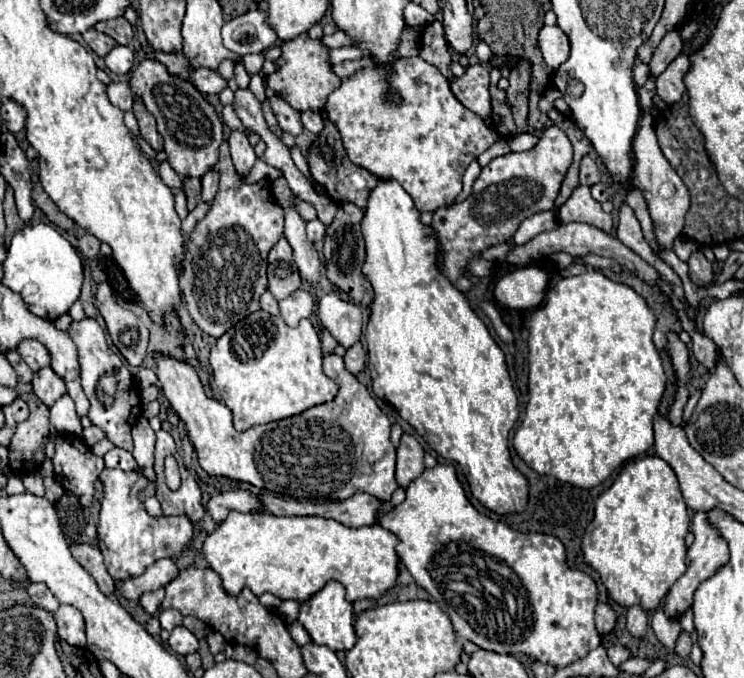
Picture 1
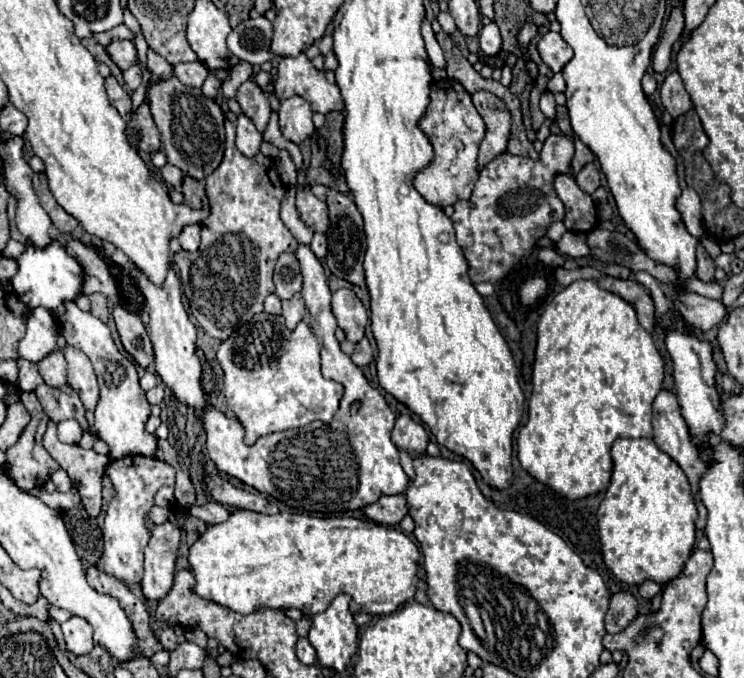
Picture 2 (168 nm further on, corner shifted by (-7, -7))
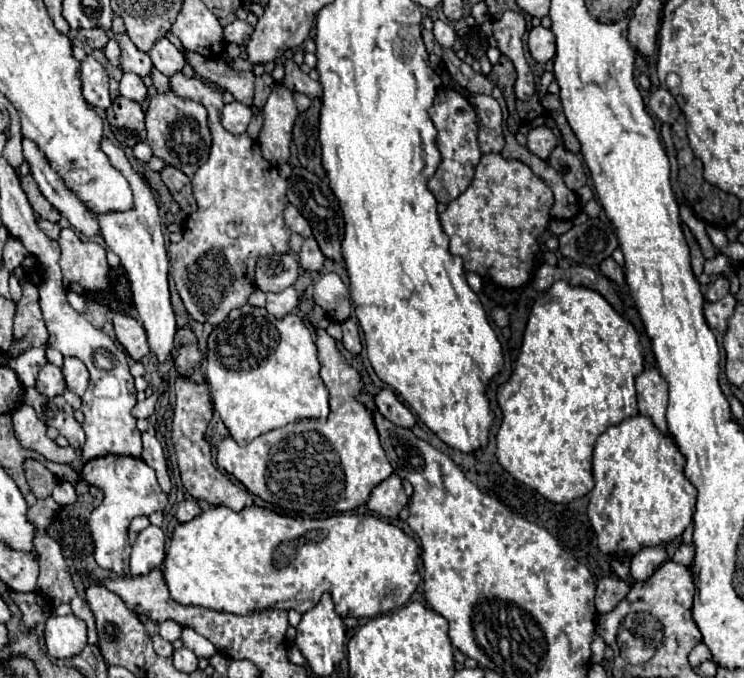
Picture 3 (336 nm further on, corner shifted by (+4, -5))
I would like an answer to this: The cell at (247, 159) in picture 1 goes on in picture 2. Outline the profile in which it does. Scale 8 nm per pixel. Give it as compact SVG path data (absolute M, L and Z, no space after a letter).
M240 114L236 118L236 146L238 150L252 158L260 152L260 142L262 142L262 134L256 130L256 126L252 124L252 120L244 114Z

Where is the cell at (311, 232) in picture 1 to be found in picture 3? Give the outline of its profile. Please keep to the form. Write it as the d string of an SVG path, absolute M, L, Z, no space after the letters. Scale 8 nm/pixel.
M307 238L301 252L299 252L299 264L305 268L305 270L315 270L319 272L321 266L323 266L323 254L315 242L315 238Z

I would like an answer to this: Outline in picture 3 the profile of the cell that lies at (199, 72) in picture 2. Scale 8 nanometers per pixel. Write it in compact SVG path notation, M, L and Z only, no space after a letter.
M167 38L157 40L155 46L149 50L149 56L151 56L155 68L159 72L163 72L167 78L177 74L177 72L181 72L183 66L185 66L183 54Z

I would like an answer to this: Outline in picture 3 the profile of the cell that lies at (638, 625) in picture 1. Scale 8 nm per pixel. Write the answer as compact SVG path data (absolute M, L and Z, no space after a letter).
M657 546L657 548L645 548L641 552L637 552L631 558L631 578L635 582L645 582L645 578L649 578L667 558L665 546Z

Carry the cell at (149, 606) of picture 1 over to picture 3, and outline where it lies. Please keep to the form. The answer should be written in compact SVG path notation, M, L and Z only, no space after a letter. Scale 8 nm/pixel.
M149 526L139 532L131 552L131 576L145 576L165 560L165 532Z

